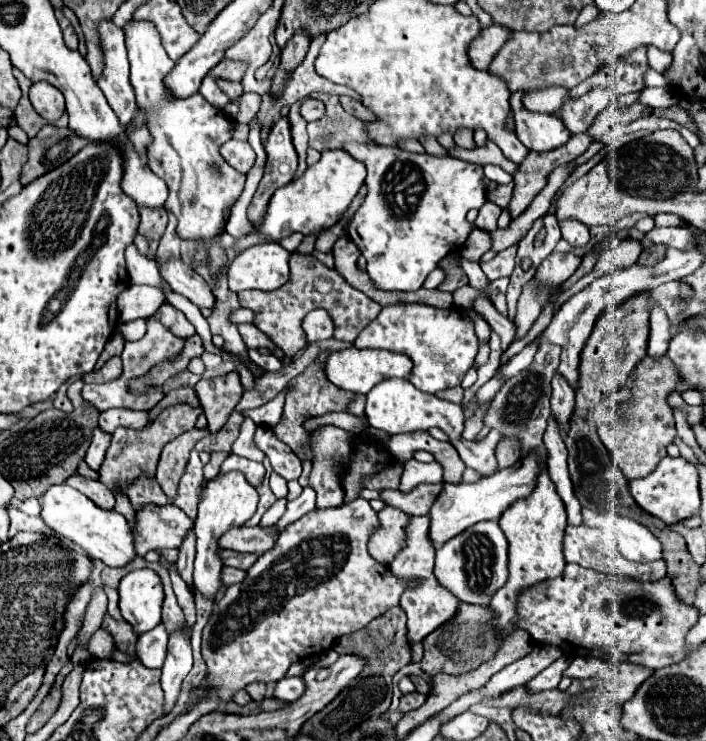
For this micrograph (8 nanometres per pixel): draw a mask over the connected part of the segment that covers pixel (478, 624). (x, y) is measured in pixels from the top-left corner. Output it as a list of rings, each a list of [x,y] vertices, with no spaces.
[[[462,604],[458,606],[458,614],[454,614],[448,622],[436,628],[436,632],[428,634],[422,644],[424,644],[424,658],[422,658],[422,672],[428,676],[436,676],[440,672],[444,674],[466,674],[470,670],[476,670],[480,664],[492,660],[500,648],[502,634],[496,630],[490,620],[494,618],[490,606],[472,606],[472,604]]]

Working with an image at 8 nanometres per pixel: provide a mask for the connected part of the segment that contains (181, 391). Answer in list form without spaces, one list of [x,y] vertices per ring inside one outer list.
[[[178,388],[178,390],[170,390],[166,394],[166,398],[162,400],[162,406],[174,406],[174,404],[188,404],[188,406],[198,406],[198,396],[194,392],[194,388]]]

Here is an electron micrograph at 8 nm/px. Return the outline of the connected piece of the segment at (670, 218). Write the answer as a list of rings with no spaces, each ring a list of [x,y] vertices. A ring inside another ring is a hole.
[[[658,214],[654,218],[654,222],[656,222],[656,226],[680,226],[686,220],[682,216],[678,216],[678,214]]]

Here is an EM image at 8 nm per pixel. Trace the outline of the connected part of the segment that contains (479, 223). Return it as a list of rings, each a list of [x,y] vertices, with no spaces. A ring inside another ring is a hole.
[[[486,202],[486,204],[480,208],[480,214],[478,214],[474,226],[492,234],[492,232],[498,228],[498,226],[496,226],[496,220],[498,220],[500,212],[502,212],[502,210],[500,210],[494,202]]]

